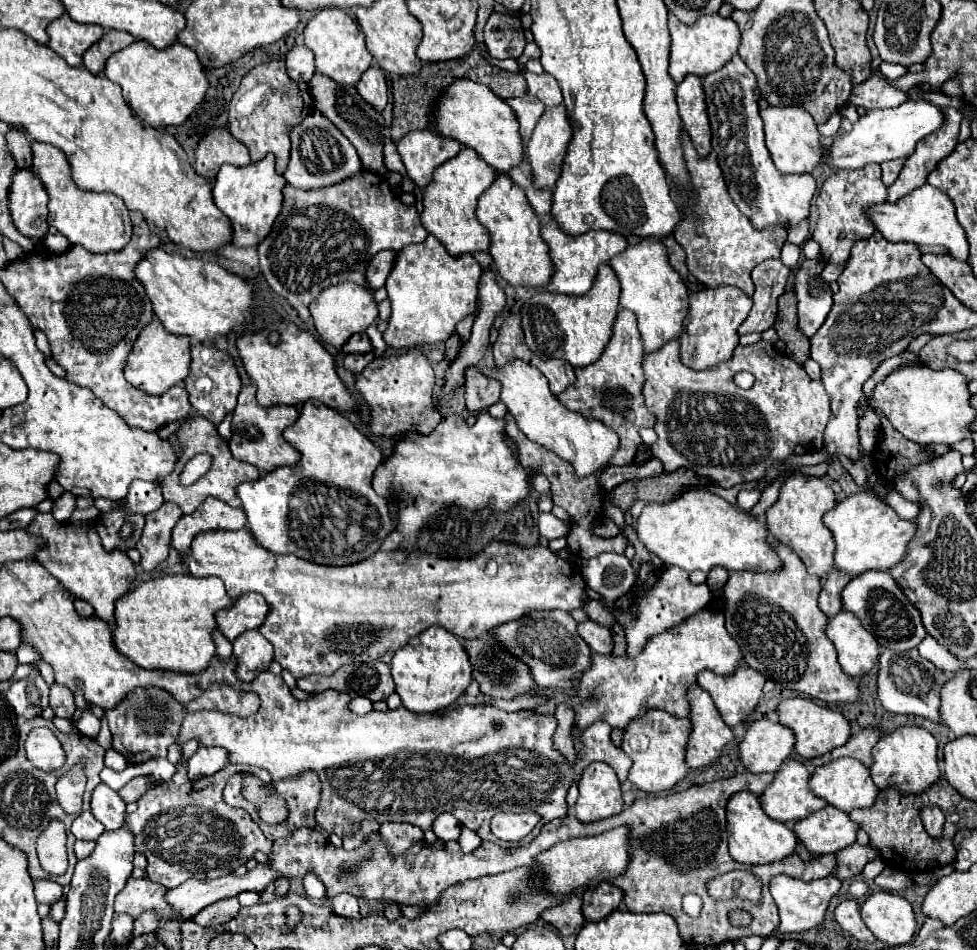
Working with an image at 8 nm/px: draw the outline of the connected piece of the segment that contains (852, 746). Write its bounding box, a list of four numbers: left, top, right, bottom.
[801,730,879,766]

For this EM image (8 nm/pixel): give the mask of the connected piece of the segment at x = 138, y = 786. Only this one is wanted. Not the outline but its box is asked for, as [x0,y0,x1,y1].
[119,776,151,804]

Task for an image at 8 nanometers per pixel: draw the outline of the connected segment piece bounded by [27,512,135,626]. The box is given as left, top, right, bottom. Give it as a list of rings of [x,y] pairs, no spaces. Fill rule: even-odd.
[[[37,514],[35,522],[27,528],[33,534],[43,536],[47,548],[37,552],[37,562],[45,566],[73,596],[83,598],[93,606],[97,618],[105,620],[107,624],[115,624],[113,608],[115,600],[125,596],[135,580],[135,566],[125,552],[103,550],[99,536],[95,534],[95,526],[71,526],[61,524],[53,518],[53,514]]]

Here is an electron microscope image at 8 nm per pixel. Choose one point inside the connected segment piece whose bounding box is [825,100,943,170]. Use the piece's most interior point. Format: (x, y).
(879, 135)

